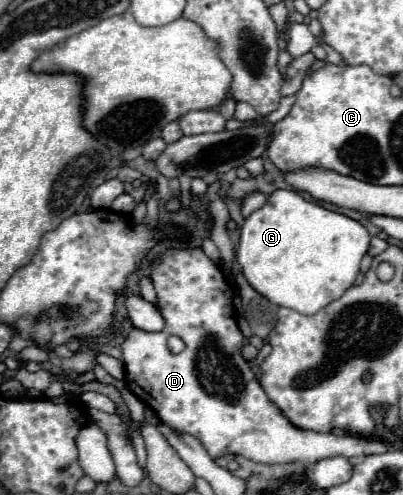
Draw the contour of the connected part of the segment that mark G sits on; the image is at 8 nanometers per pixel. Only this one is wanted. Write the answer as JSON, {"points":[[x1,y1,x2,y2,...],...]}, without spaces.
{"points":[[278,189,268,197,262,209,254,211,250,217,244,219,244,225,240,227,236,261,248,283,270,303,296,309,298,313,304,315,312,315,318,313,328,303,340,299,344,291,354,285,360,273,360,261,368,251,368,243,370,233,362,223,342,213,310,203,296,191]]}

